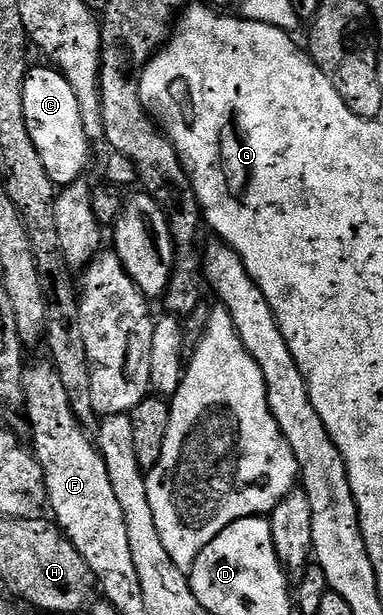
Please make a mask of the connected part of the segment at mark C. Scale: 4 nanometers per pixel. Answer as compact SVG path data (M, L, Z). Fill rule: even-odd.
M52 66L28 69L23 86L23 118L31 134L31 142L35 142L35 150L39 150L39 158L43 158L43 166L54 185L74 184L86 175L91 138L83 130L75 90L71 90L62 72Z

